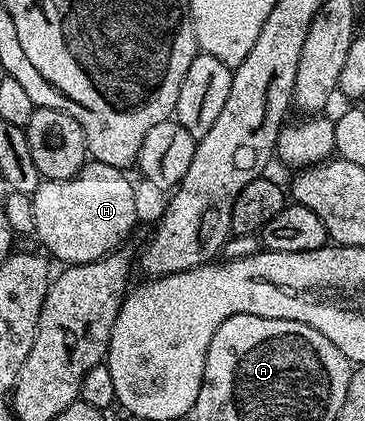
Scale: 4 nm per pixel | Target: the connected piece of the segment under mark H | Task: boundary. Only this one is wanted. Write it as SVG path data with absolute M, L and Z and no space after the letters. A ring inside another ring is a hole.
M91 159L72 178L43 180L32 194L32 215L36 217L33 235L38 236L39 242L43 244L41 247L55 261L63 260L61 263L66 266L96 262L109 252L119 251L125 245L122 243L133 230L134 219L138 216L138 200L134 197L134 188L126 176L129 175L123 169L104 166L99 160Z

